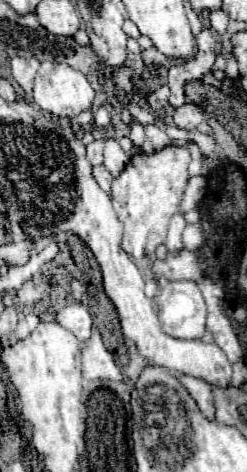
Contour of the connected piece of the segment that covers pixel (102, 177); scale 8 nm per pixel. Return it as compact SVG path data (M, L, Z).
M98 165L98 167L94 167L94 177L96 177L96 181L98 181L98 185L106 191L106 193L110 193L110 183L112 183L112 175L110 175L110 171L104 167L104 165Z

